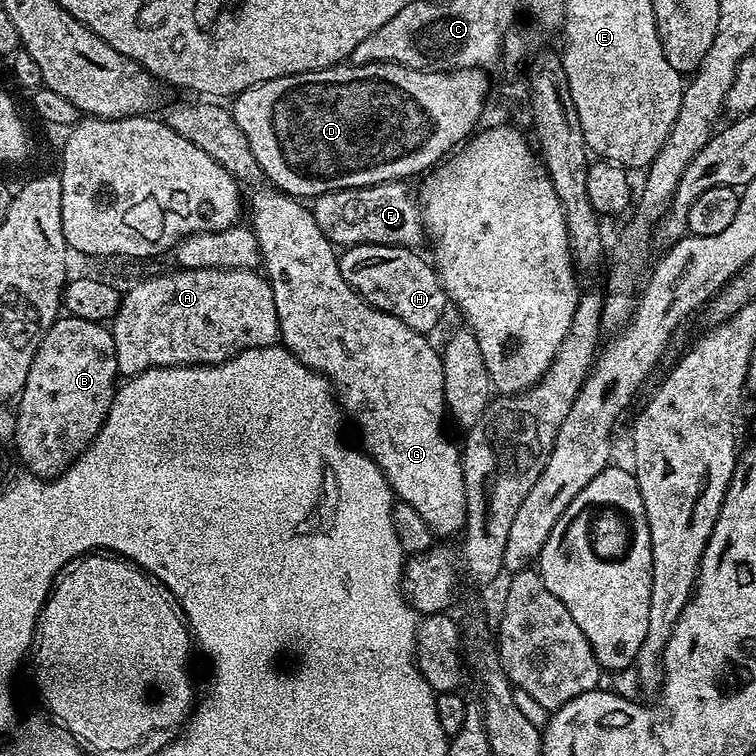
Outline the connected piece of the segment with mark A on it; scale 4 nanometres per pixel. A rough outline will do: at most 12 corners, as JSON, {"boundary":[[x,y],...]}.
{"boundary":[[180,268],[123,293],[116,371],[280,340],[259,271]]}

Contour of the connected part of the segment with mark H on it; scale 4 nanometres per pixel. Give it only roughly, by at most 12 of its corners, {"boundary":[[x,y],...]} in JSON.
{"boundary":[[396,244],[339,253],[372,308],[432,334],[450,301],[435,267]]}

